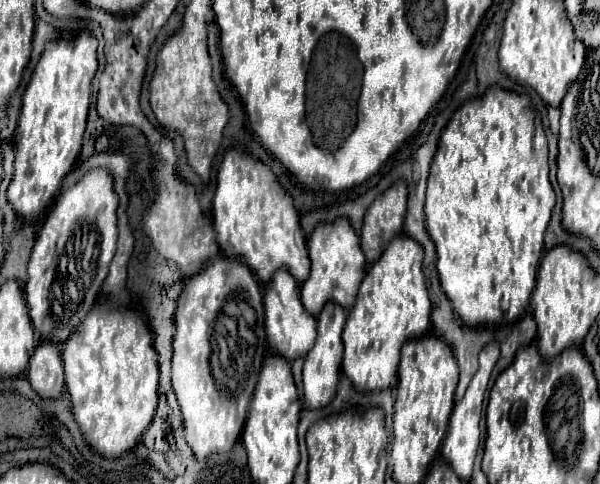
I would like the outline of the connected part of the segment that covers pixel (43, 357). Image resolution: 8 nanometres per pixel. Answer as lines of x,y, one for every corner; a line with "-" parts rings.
42,342
32,358
26,372
32,390
48,400
58,400
64,390
64,366
58,348
52,342

